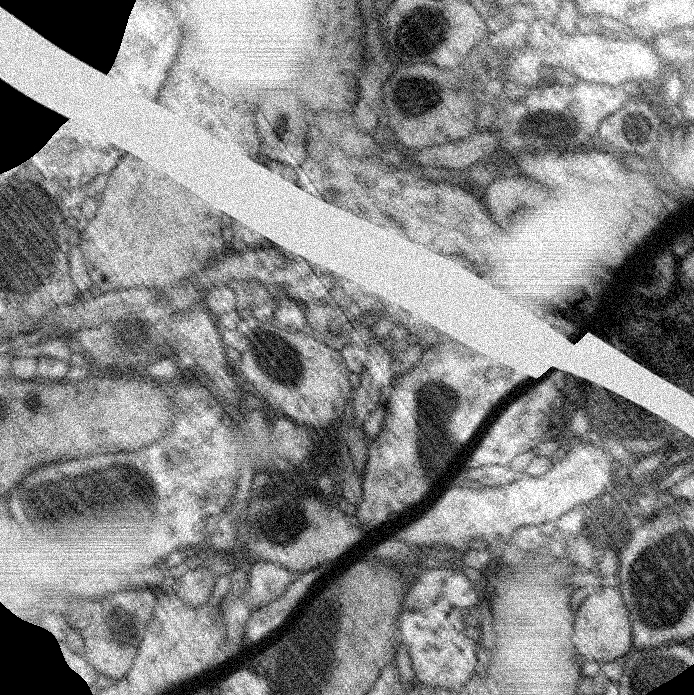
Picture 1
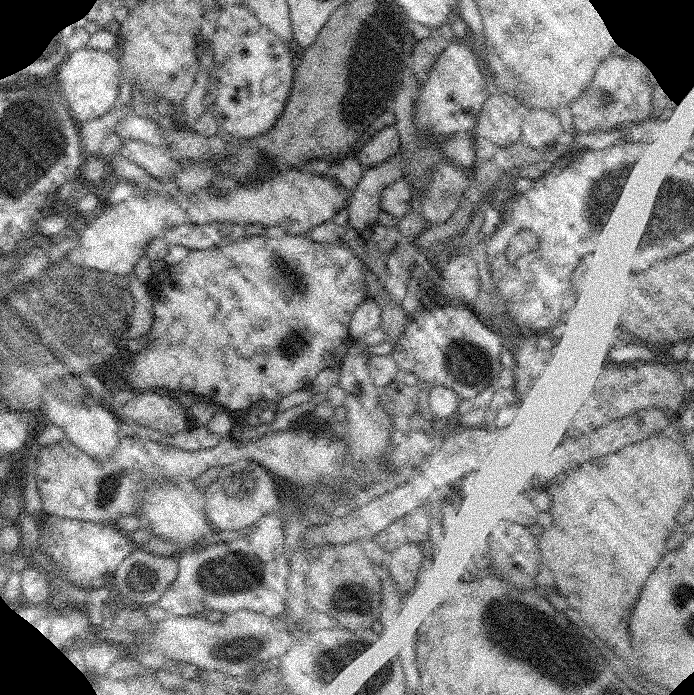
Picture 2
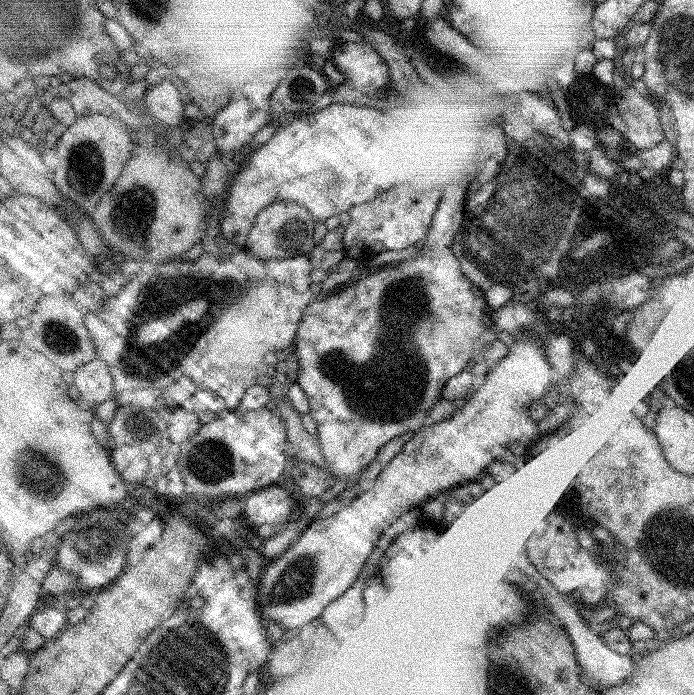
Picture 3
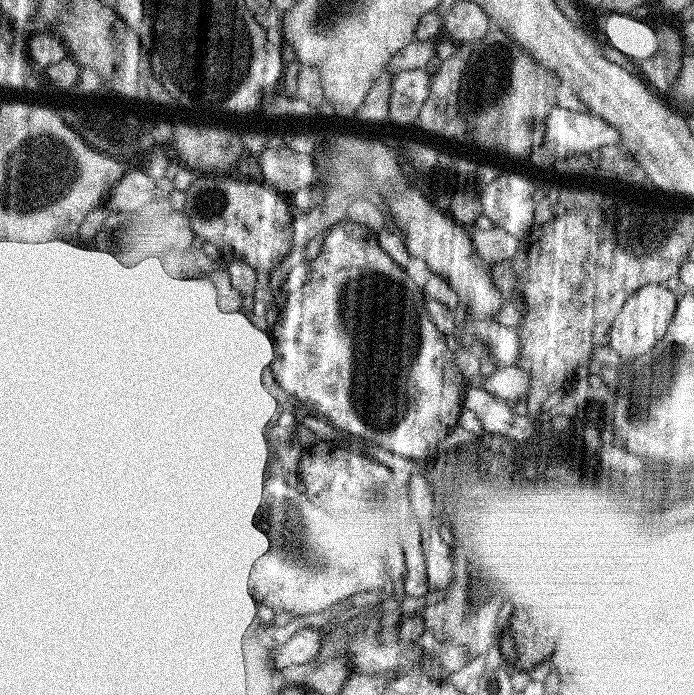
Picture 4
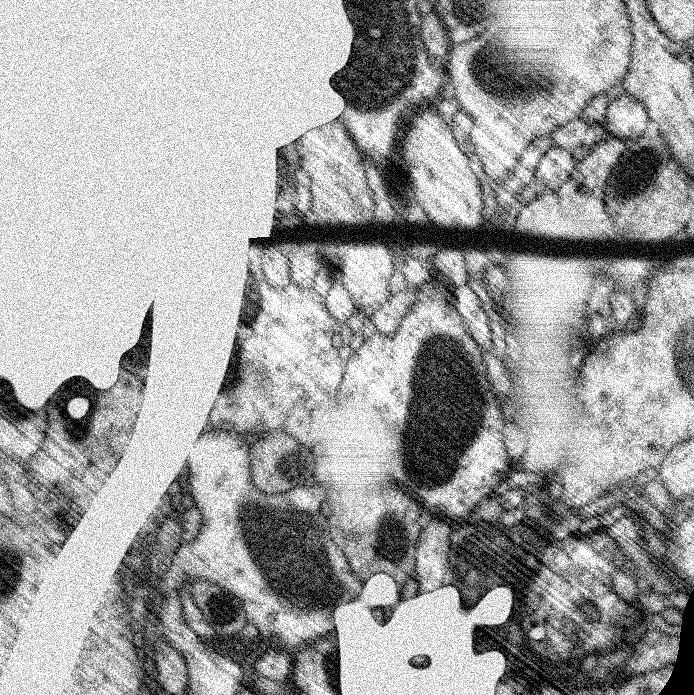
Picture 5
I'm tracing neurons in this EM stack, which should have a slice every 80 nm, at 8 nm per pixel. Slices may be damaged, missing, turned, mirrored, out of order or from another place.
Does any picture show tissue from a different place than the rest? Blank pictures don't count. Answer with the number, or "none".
none

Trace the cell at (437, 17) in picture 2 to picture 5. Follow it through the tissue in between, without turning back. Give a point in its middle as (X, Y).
(626, 118)

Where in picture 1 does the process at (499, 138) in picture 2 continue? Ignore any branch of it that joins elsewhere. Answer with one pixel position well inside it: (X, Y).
(236, 613)

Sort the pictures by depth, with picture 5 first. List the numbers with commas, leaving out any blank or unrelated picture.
5, 4, 3, 1, 2

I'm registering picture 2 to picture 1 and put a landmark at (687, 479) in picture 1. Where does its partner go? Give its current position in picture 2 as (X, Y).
(19, 235)

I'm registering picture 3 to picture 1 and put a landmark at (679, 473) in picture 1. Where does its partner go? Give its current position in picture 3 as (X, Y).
(600, 260)

